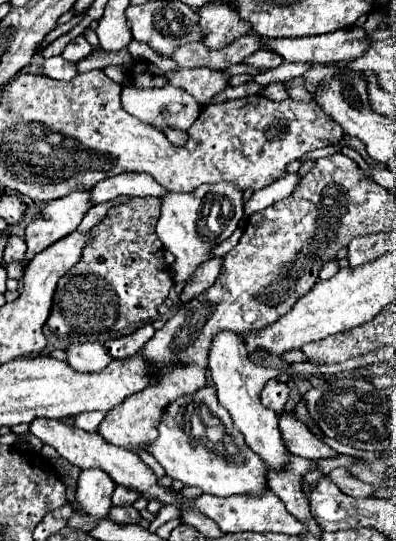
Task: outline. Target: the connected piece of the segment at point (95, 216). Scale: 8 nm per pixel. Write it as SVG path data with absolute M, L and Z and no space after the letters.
M118 196L114 200L93 206L83 217L83 220L77 230L79 232L88 232L97 225L107 214L107 211L114 205L123 204L131 199L130 196Z

